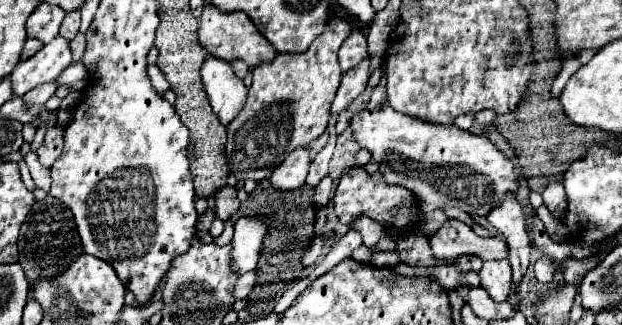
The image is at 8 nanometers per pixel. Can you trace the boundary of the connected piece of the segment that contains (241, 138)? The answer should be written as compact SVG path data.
M330 19L326 23L324 33L312 41L312 45L304 53L278 53L272 61L260 63L254 67L254 81L248 93L246 107L240 115L228 125L228 143L226 143L226 157L230 173L238 179L268 179L272 169L284 161L284 157L298 147L308 147L314 139L318 139L326 131L328 121L328 105L332 105L332 97L340 85L340 65L338 65L338 49L344 39L352 33L348 21L344 19Z

